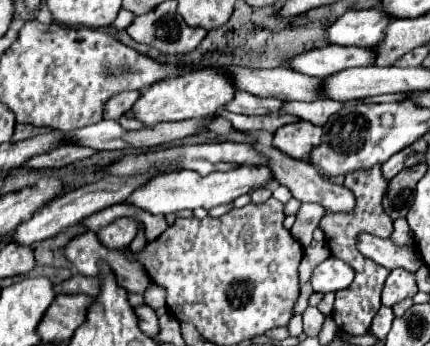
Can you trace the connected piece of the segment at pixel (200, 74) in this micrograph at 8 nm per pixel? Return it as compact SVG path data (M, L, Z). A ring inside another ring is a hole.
M199 69L199 71L185 73L183 77L173 77L173 79L159 81L159 83L151 85L147 91L141 93L141 97L135 101L135 105L125 115L141 121L145 127L153 127L153 125L163 123L163 121L201 119L201 117L213 115L227 101L231 101L233 93L235 93L235 87L223 71Z

